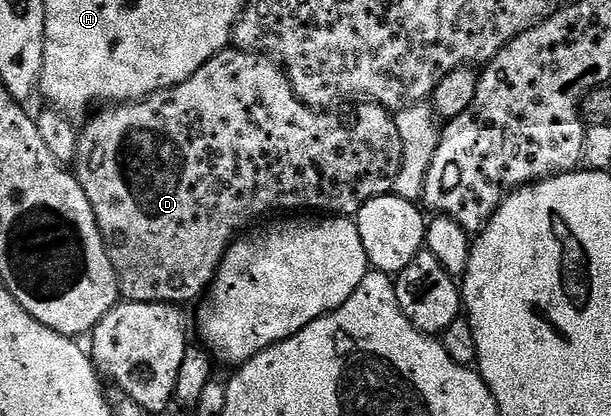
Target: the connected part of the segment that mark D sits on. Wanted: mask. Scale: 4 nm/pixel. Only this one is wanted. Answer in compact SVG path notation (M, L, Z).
M225 50L210 58L210 62L203 64L194 74L190 74L186 82L164 88L152 96L145 96L143 100L120 102L105 108L108 109L98 113L82 128L83 139L87 141L82 152L85 160L81 159L75 165L74 171L82 190L86 190L86 198L90 198L90 206L96 215L100 232L112 254L112 265L121 275L120 295L125 301L184 306L187 305L187 300L196 300L200 295L201 299L215 280L222 258L228 253L229 244L249 227L247 224L251 220L256 220L267 212L276 212L279 208L317 208L320 211L317 213L320 214L355 217L360 208L366 206L366 202L392 192L398 170L402 166L402 134L398 134L396 116L384 105L360 102L353 107L356 109L349 116L321 114L296 97L285 69L271 55L256 50Z

